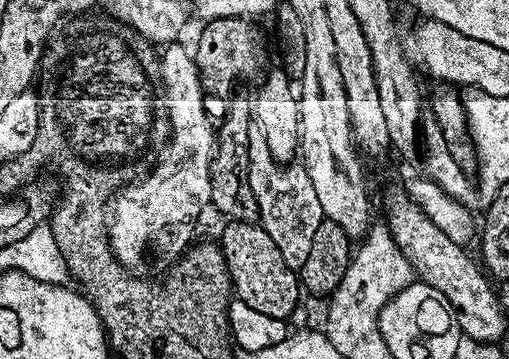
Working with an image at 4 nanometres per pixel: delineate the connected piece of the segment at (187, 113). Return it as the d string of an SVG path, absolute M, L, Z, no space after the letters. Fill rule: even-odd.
M173 43L164 50L165 53L161 57L161 81L165 84L165 105L169 108L169 129L173 134L169 137L169 146L165 149L165 154L161 157L161 162L152 166L152 173L143 181L140 185L133 185L128 189L117 191L114 199L112 200L111 210L109 213L108 233L109 241L111 243L111 249L114 256L120 263L120 265L134 273L142 272L141 270L145 265L145 251L146 249L154 249L157 253L166 253L171 259L177 259L189 249L191 245L191 239L189 236L193 233L193 225L195 221L201 217L201 212L206 208L210 208L211 197L211 167L212 161L215 158L215 125L209 122L209 117L205 114L205 100L207 100L207 94L204 89L201 88L201 76L197 73L197 64L193 61L193 54L187 48L184 49L181 43Z

